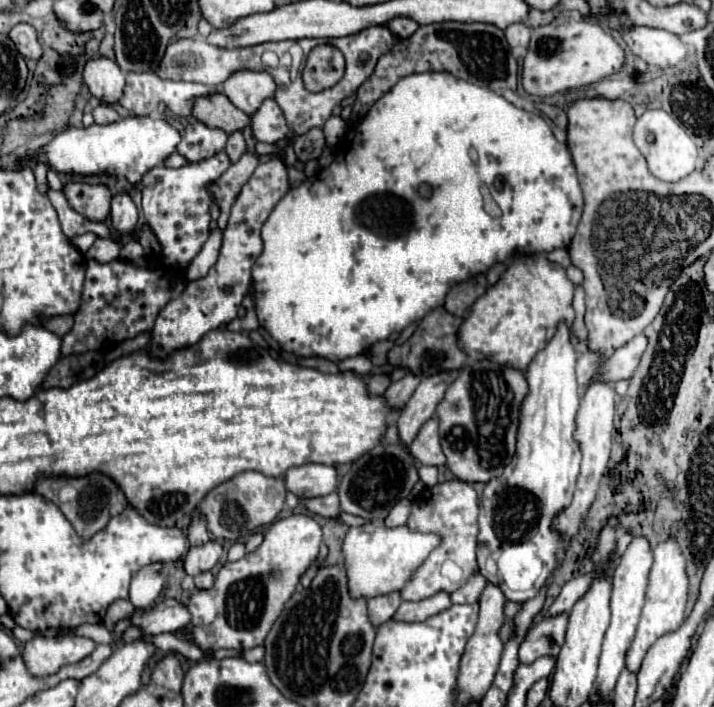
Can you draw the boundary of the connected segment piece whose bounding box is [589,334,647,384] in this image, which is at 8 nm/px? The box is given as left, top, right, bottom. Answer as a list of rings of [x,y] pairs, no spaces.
[[[643,334],[635,336],[633,340],[629,340],[623,348],[615,350],[603,362],[601,376],[597,380],[593,378],[589,384],[593,384],[593,382],[619,382],[619,380],[631,378],[639,366],[639,360],[641,360],[641,354],[645,352],[645,348],[647,348],[647,338]]]

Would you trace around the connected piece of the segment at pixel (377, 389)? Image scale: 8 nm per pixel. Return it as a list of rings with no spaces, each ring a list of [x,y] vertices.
[[[373,374],[373,376],[369,376],[367,390],[371,394],[383,394],[389,384],[391,384],[391,376],[389,374]]]

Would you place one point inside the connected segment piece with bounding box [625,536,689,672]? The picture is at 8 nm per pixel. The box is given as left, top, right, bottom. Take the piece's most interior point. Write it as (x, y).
(664, 610)

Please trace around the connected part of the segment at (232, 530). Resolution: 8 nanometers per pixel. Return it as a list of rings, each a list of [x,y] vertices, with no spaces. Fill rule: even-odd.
[[[249,470],[215,486],[215,490],[211,490],[207,498],[203,498],[203,502],[197,506],[197,514],[205,516],[207,528],[217,540],[227,538],[233,542],[247,542],[255,528],[277,520],[279,512],[285,506],[285,496],[287,488],[283,478],[271,478]]]

